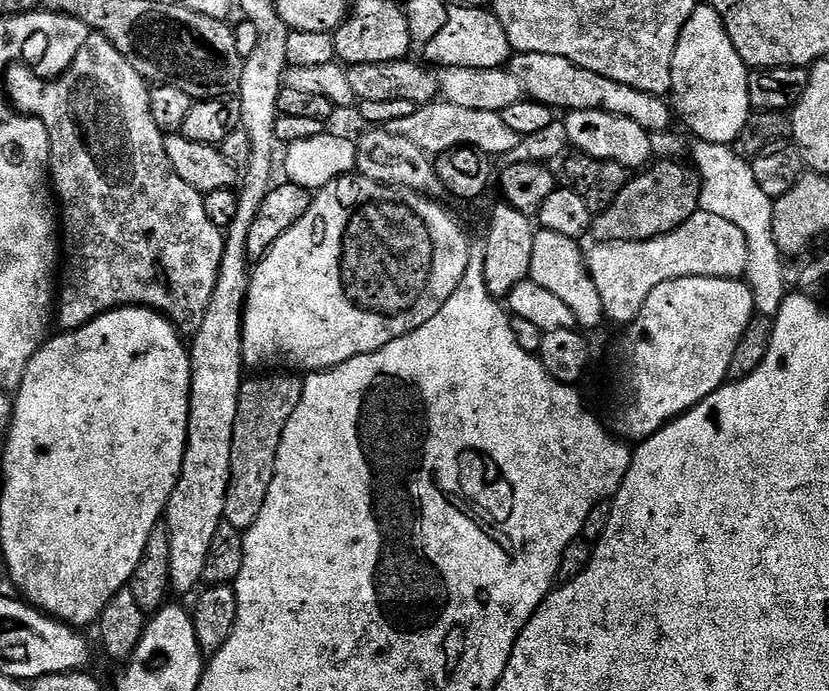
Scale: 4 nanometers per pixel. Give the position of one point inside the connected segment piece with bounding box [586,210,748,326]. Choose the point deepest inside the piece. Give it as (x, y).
(624, 273)

